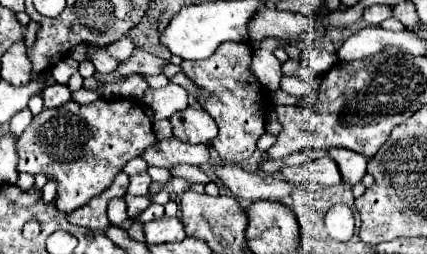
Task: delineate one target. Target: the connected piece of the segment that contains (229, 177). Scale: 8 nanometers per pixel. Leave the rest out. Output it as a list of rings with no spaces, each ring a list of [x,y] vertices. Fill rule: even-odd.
[[[218,165],[216,173],[236,197],[246,199],[250,203],[256,203],[256,201],[282,203],[284,197],[290,197],[294,191],[294,185],[288,181],[282,181],[274,175],[248,173],[238,165]]]

